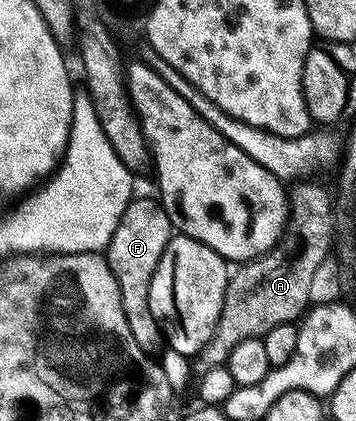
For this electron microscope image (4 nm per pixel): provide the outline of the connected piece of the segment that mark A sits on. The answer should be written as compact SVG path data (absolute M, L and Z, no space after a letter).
M299 183L290 190L287 227L274 249L242 262L236 268L239 270L228 276L221 319L217 319L215 333L201 354L207 365L224 364L229 351L241 339L263 338L273 327L298 322L308 312L313 271L332 252L333 242L332 194L311 184L315 183Z

